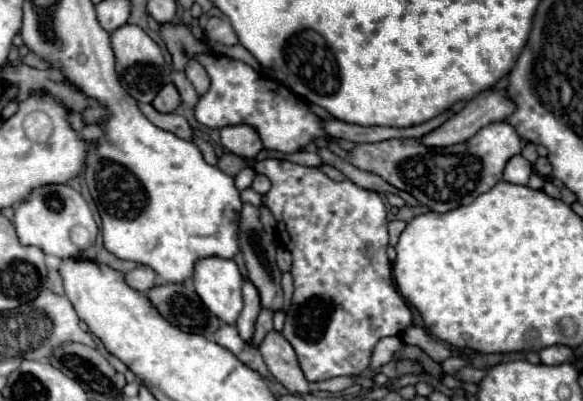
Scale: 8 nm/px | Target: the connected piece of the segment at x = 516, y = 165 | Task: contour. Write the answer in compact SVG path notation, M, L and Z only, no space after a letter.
M518 154L518 156L510 158L510 162L506 164L504 180L512 182L512 184L528 184L528 178L530 178L532 172L534 172L532 164Z

